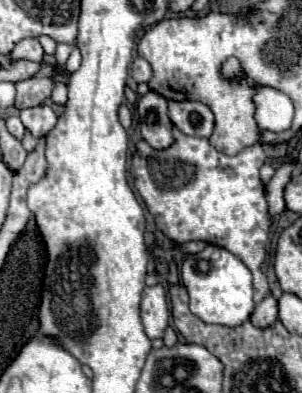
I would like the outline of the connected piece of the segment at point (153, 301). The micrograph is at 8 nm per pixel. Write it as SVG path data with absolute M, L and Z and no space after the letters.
M162 285L146 287L142 293L142 323L148 339L162 339L168 327L170 311L166 303L166 291Z

